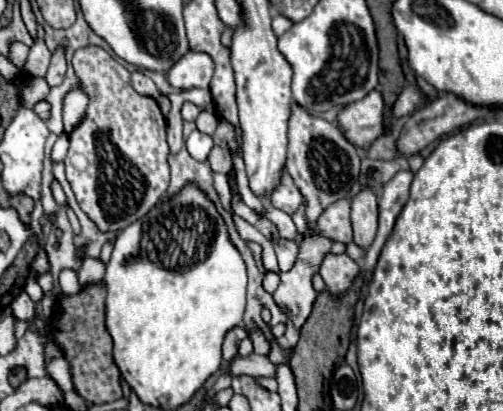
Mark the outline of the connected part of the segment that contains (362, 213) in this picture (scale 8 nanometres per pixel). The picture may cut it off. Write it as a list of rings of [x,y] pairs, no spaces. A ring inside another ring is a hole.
[[[368,186],[352,198],[352,228],[354,242],[366,250],[378,230],[378,200]]]

